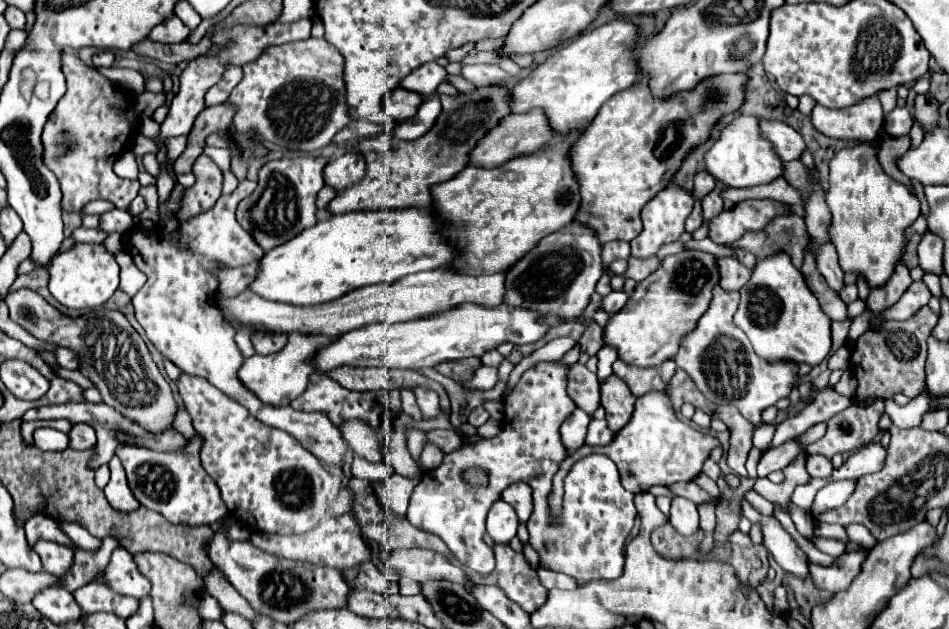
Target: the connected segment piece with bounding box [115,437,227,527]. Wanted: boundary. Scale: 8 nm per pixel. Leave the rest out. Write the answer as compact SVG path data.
M201 437L191 439L189 447L185 447L183 453L157 453L151 449L129 445L119 447L115 453L119 455L127 471L129 487L141 505L161 513L171 523L199 527L221 521L227 515L227 507L221 499L219 487L213 483L213 479L209 479L209 475L201 467L197 447L201 443L203 443Z

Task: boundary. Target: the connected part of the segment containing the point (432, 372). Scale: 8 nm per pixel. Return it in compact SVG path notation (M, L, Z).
M434 368L417 370L425 377L439 382L445 388L451 405L449 420L455 429L467 422L467 417L474 408L482 405L486 400L499 401L501 393L505 391L505 383L495 385L488 391L467 390L460 382L441 375Z

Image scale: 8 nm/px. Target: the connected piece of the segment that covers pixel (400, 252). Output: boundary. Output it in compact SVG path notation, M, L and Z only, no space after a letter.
M399 209L399 211L357 211L331 215L331 219L319 221L315 227L305 229L291 241L267 251L261 261L249 291L261 295L269 301L289 303L289 305L319 305L341 295L375 283L393 283L405 275L439 269L453 259L453 249L439 235L441 223L433 219L431 209Z

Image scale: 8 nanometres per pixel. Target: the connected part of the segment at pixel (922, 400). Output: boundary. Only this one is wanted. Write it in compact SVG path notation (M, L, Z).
M925 387L925 391L921 391L921 395L917 395L917 399L911 399L905 407L893 405L893 399L885 399L885 411L891 415L893 425L897 427L913 427L919 425L923 415L929 411L929 391Z

